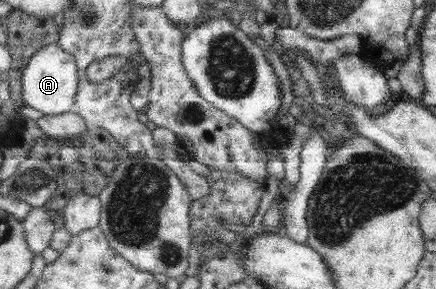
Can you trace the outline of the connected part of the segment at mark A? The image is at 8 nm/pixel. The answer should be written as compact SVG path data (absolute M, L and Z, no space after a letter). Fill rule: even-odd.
M50 44L37 51L23 71L25 103L45 115L60 115L75 110L79 90L79 67L75 57L60 44Z

